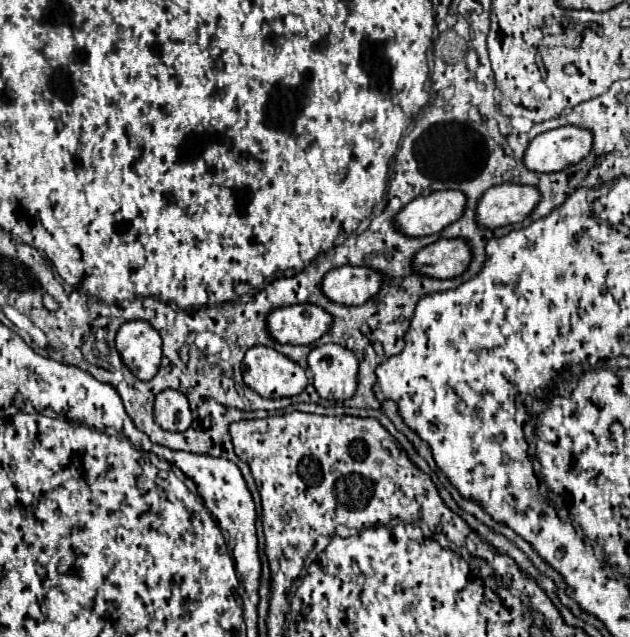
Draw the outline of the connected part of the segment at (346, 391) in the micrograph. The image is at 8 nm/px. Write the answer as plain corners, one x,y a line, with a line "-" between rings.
335,343
311,349
307,365
313,375
313,387
319,397
329,401
345,401
357,389
357,357

